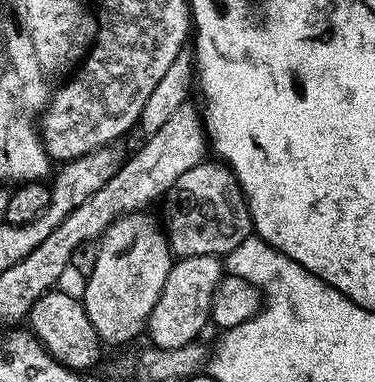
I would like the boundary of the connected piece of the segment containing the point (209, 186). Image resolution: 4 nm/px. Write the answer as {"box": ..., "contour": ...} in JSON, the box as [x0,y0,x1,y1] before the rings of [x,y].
{"box":[163,163,253,258],"contour":[[[209,163],[191,166],[191,170],[175,182],[172,193],[164,197],[163,227],[174,257],[207,254],[224,258],[251,235],[253,220],[249,217],[249,207],[235,174],[225,164]]]}

